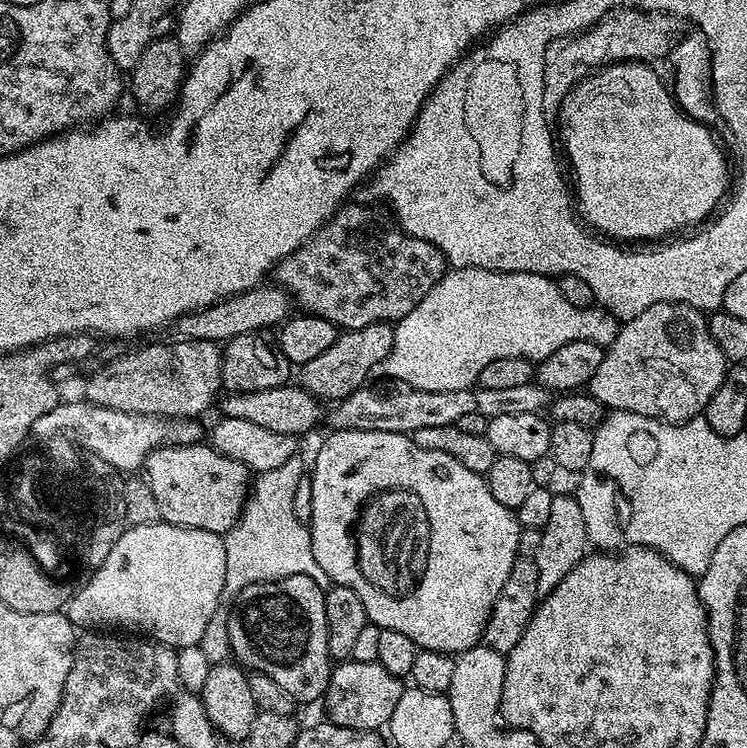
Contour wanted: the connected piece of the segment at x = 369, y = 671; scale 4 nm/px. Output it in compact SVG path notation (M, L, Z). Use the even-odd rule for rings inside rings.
M351 658L337 663L332 669L328 689L322 697L322 705L328 711L327 719L338 726L359 732L383 729L394 714L394 706L398 706L398 698L402 698L406 690L404 683L401 677L390 674L390 670L377 663L358 662Z

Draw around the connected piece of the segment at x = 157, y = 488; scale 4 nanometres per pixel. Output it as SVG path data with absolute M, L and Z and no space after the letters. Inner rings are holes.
M211 443L155 448L145 458L142 472L150 490L154 490L163 523L223 534L229 532L244 513L250 491L250 469L234 458L226 458L226 454L212 447Z

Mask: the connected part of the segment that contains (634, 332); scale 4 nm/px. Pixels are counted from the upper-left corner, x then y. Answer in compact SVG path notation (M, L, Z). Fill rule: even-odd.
M658 302L649 308L639 309L633 320L619 325L612 343L607 345L602 366L594 370L594 378L586 385L589 396L598 398L605 409L617 412L633 412L662 420L665 424L682 424L701 415L704 407L714 398L714 390L722 386L722 378L730 362L718 350L718 342L708 333L708 316L701 309L688 304Z

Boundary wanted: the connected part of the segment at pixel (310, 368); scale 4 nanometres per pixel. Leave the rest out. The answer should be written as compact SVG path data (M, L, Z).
M371 324L361 328L350 328L337 335L334 346L329 346L326 354L318 354L300 369L299 383L321 402L335 402L346 399L354 390L365 387L376 371L378 362L390 354L394 346L394 327L392 324Z

